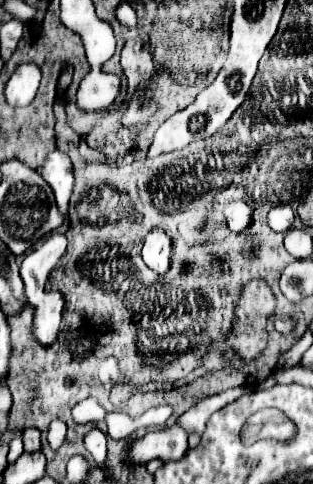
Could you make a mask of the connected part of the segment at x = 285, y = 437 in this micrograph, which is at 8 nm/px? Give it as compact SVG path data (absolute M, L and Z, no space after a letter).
M275 408L259 410L245 422L241 430L243 442L249 442L249 444L261 438L289 442L289 438L295 438L295 434L297 434L295 424L281 410L275 410Z

